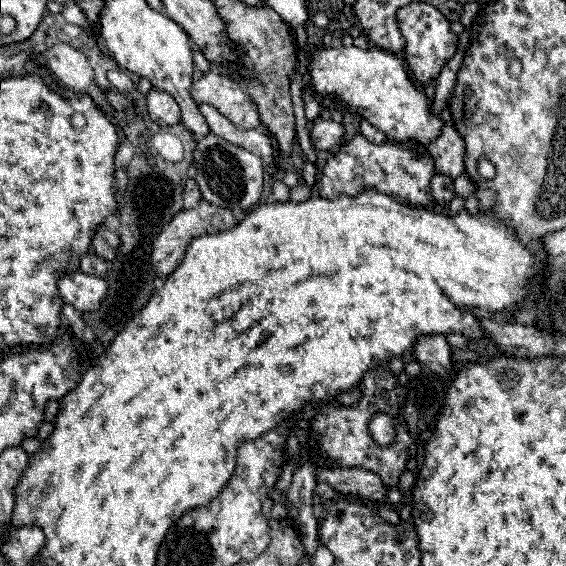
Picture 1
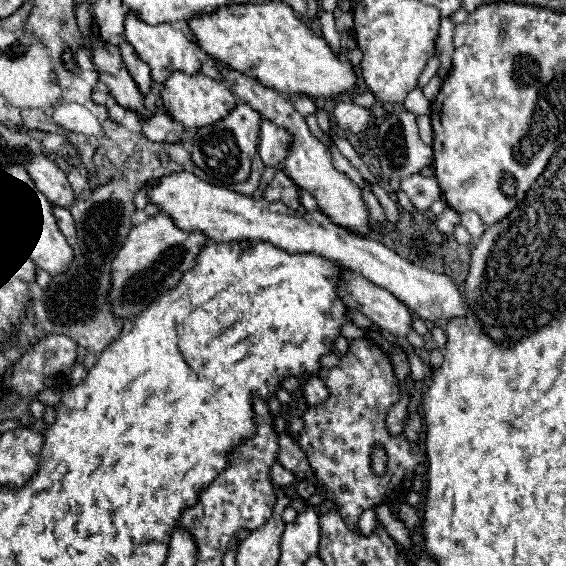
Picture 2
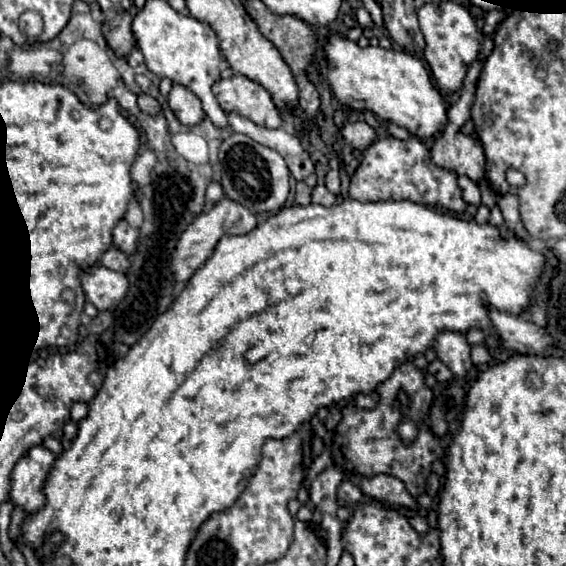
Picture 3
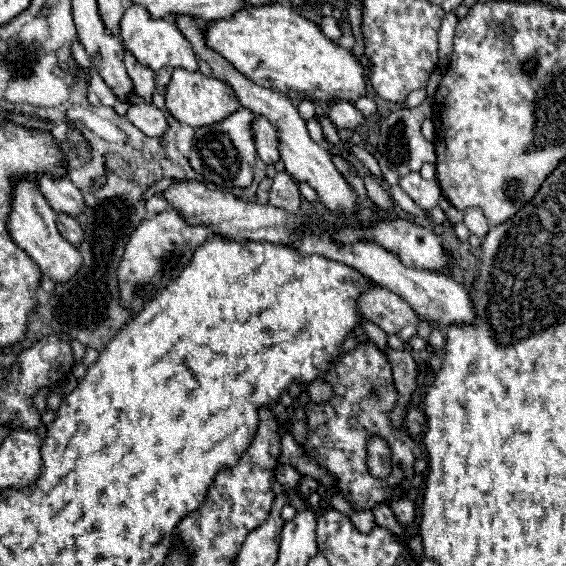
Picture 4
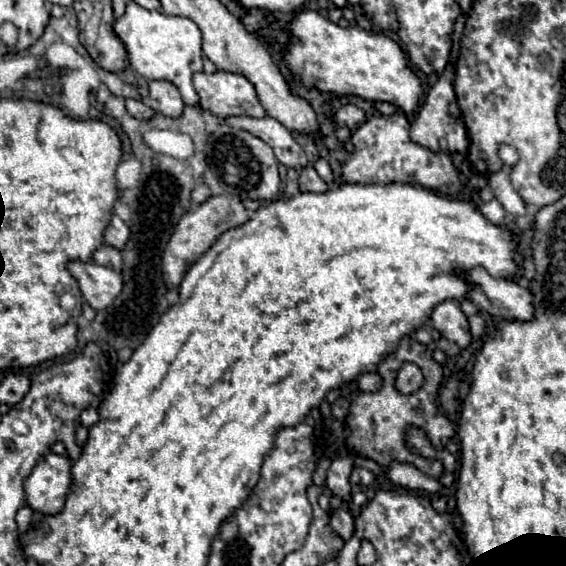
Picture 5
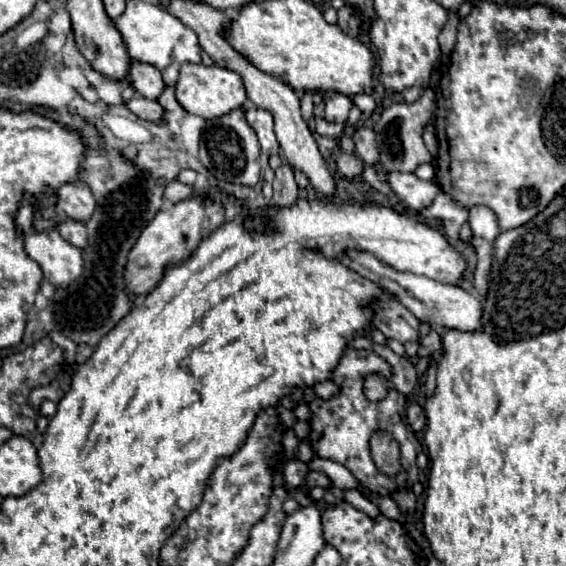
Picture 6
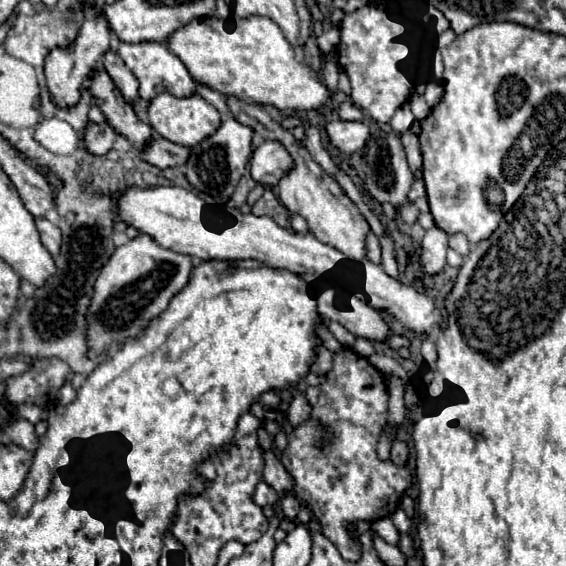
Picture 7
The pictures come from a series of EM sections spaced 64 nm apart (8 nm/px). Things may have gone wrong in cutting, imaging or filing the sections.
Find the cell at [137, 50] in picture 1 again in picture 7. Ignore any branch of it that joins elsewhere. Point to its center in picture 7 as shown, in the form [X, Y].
[159, 71]

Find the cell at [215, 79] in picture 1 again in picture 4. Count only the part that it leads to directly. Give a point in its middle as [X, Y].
[197, 101]

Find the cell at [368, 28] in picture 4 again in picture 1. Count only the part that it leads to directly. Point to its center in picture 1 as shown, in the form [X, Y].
[430, 44]

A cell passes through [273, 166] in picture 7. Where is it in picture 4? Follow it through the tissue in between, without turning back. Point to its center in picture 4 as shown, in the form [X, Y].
[267, 144]

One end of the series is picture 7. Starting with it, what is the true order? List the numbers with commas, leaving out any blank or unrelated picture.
7, 2, 4, 6, 5, 3, 1

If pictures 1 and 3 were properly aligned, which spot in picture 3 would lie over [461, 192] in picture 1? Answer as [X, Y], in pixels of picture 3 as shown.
[486, 195]

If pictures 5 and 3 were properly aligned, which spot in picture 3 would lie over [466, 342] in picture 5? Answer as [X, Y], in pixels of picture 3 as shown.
[460, 368]

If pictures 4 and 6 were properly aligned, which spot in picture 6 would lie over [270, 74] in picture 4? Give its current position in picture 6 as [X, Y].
[274, 63]

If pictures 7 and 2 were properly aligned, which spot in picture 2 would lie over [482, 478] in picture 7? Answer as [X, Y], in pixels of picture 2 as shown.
[493, 460]

